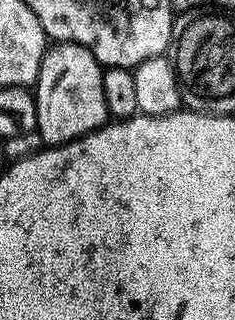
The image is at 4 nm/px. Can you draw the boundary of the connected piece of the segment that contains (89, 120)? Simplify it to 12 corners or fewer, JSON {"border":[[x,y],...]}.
{"border":[[53,43],[35,86],[37,136],[66,145],[110,120],[103,66]]}

